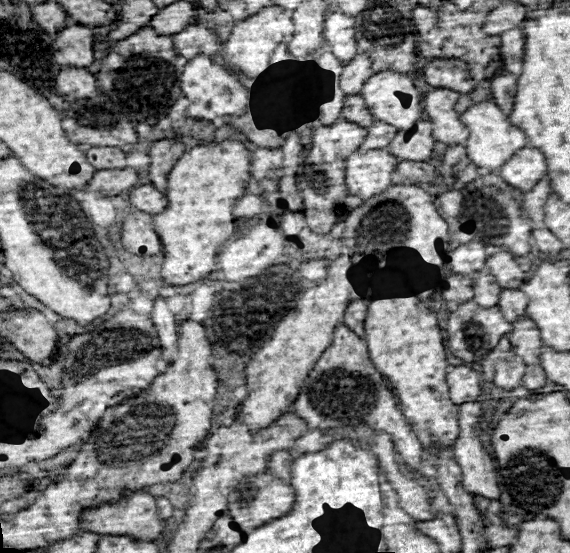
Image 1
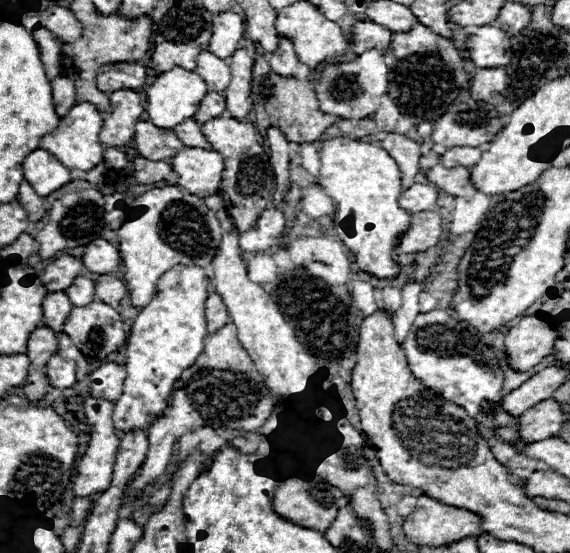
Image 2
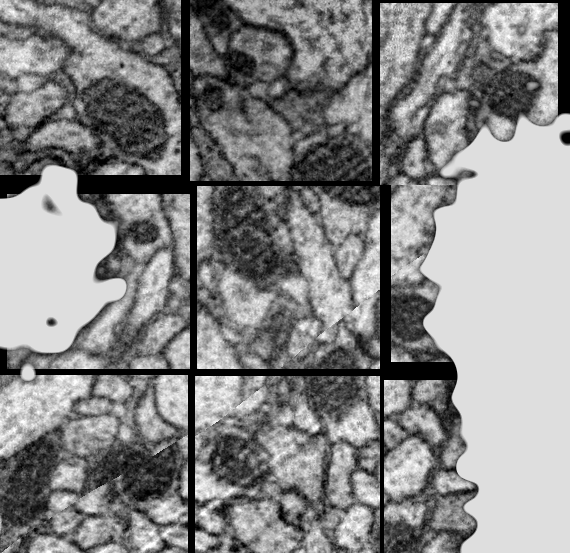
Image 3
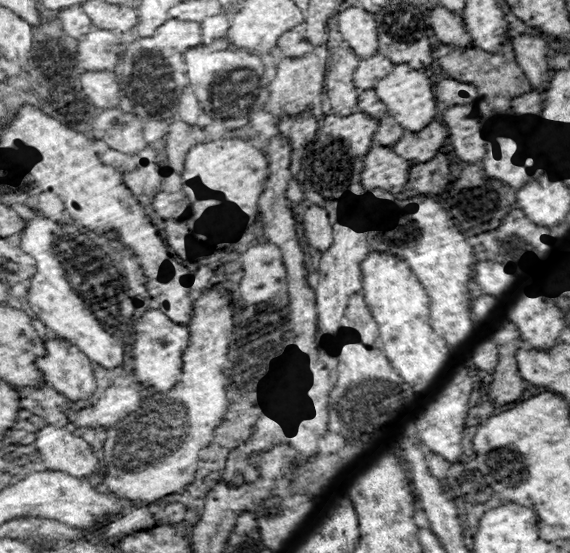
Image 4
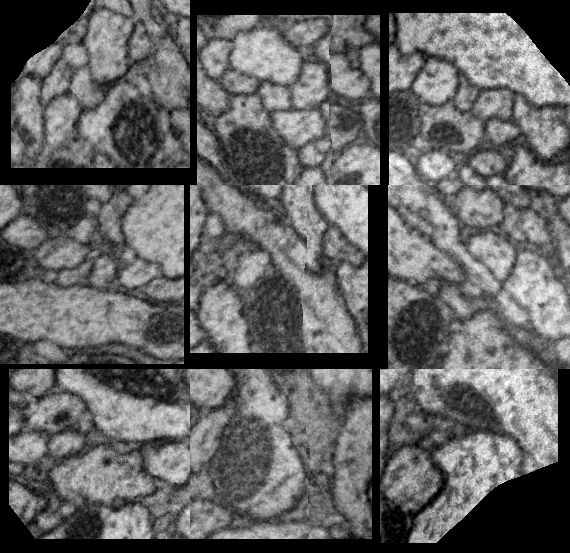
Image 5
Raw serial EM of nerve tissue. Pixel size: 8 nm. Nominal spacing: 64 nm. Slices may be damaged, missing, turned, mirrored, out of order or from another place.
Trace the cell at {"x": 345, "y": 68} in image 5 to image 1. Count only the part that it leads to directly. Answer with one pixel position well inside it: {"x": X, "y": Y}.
{"x": 440, "y": 105}

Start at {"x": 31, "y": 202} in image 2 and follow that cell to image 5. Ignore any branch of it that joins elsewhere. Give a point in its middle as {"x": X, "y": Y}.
{"x": 463, "y": 99}

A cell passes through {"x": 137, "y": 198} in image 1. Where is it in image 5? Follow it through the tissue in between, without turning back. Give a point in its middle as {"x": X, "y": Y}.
{"x": 139, "y": 274}

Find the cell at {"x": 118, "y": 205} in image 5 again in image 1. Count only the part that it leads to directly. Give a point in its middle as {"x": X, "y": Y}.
{"x": 163, "y": 154}

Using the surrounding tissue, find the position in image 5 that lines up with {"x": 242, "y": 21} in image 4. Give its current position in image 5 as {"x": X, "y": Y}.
{"x": 96, "y": 64}

